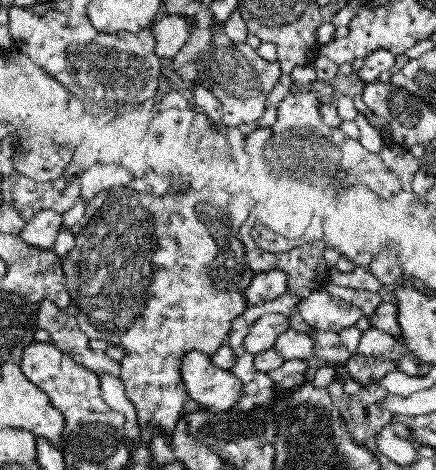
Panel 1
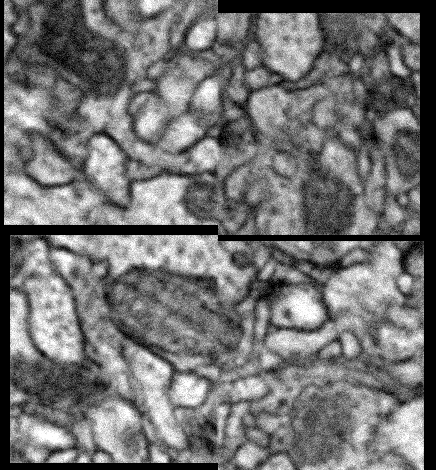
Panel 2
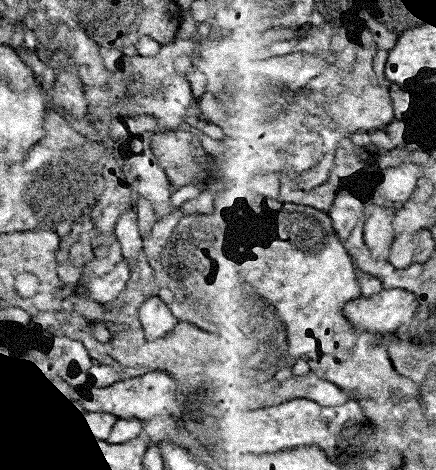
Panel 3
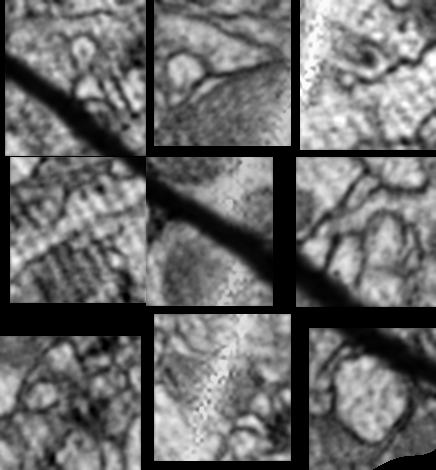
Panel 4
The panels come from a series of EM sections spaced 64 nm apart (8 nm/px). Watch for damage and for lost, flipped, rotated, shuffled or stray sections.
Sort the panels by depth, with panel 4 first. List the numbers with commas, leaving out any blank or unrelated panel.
4, 2, 3, 1

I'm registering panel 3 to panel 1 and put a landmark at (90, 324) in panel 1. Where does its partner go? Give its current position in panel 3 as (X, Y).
(258, 368)

